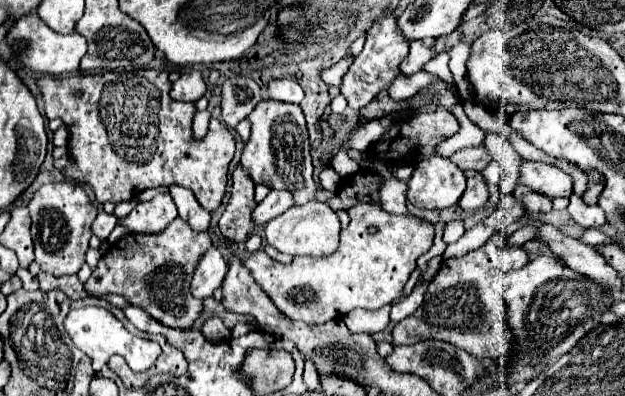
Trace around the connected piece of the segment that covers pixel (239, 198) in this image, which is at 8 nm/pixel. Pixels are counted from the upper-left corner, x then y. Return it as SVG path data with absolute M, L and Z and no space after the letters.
M242 164L236 166L232 180L234 180L232 194L218 222L218 228L230 242L244 244L256 226L252 220L252 212L256 208L256 200L254 200L256 182L250 178L250 174L244 170Z

